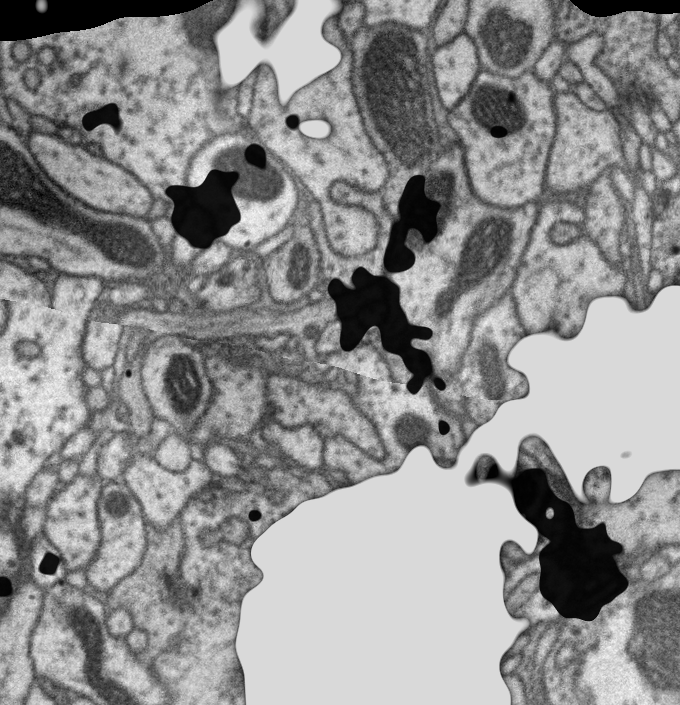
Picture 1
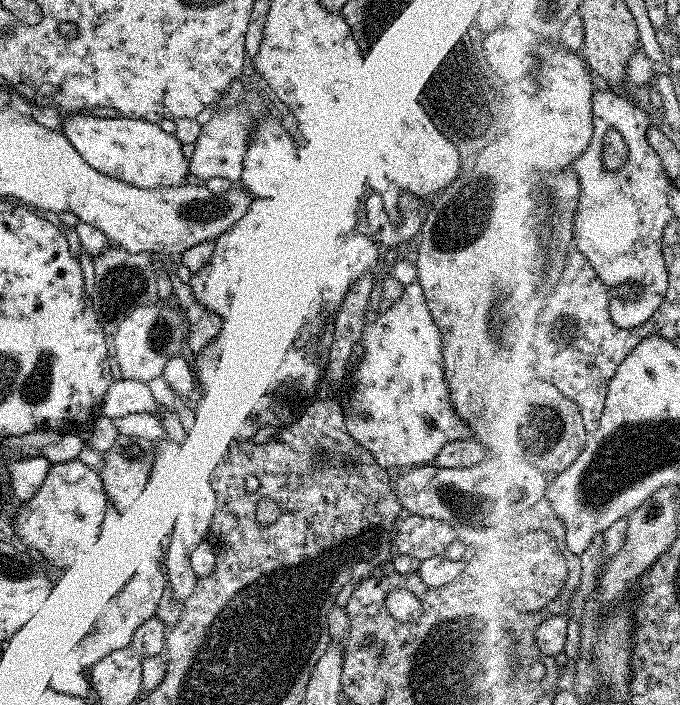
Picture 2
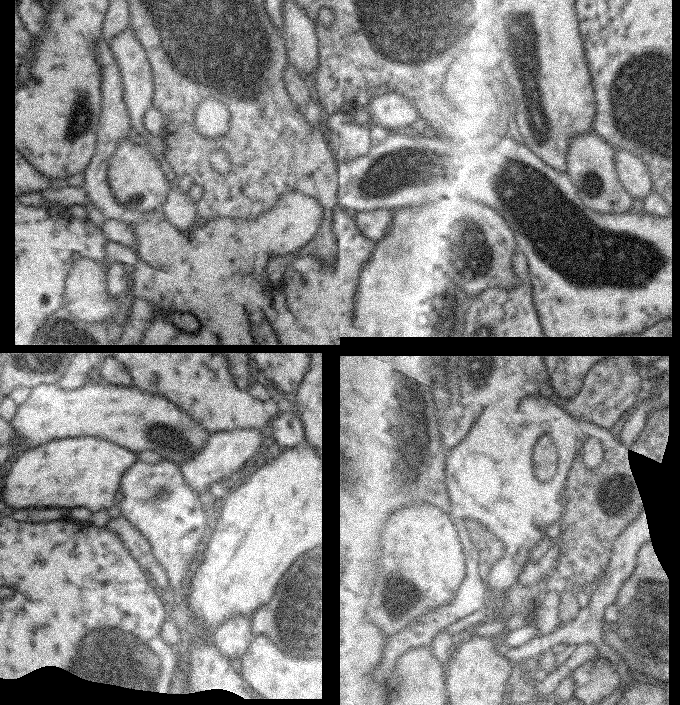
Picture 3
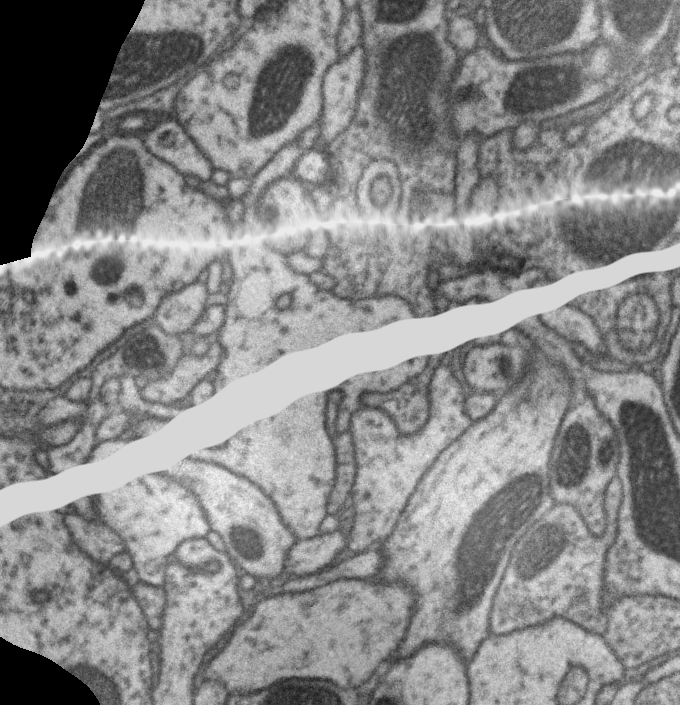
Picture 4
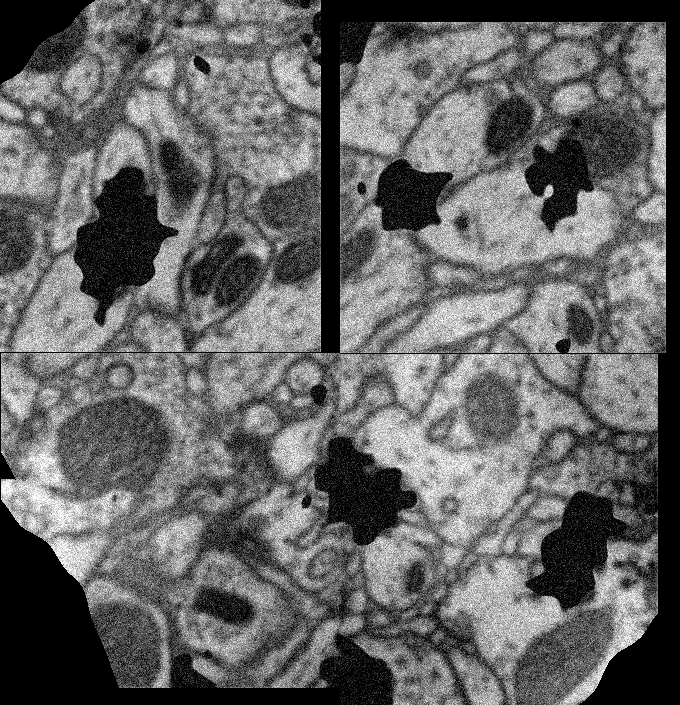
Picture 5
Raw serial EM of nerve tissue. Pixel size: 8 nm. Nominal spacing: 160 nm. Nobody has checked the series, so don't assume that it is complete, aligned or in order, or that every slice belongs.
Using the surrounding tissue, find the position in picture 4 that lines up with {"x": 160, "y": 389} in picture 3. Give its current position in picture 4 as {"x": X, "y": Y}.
{"x": 255, "y": 483}

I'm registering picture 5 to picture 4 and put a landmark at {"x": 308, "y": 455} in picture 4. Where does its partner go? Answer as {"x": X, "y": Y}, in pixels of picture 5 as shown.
{"x": 482, "y": 384}

